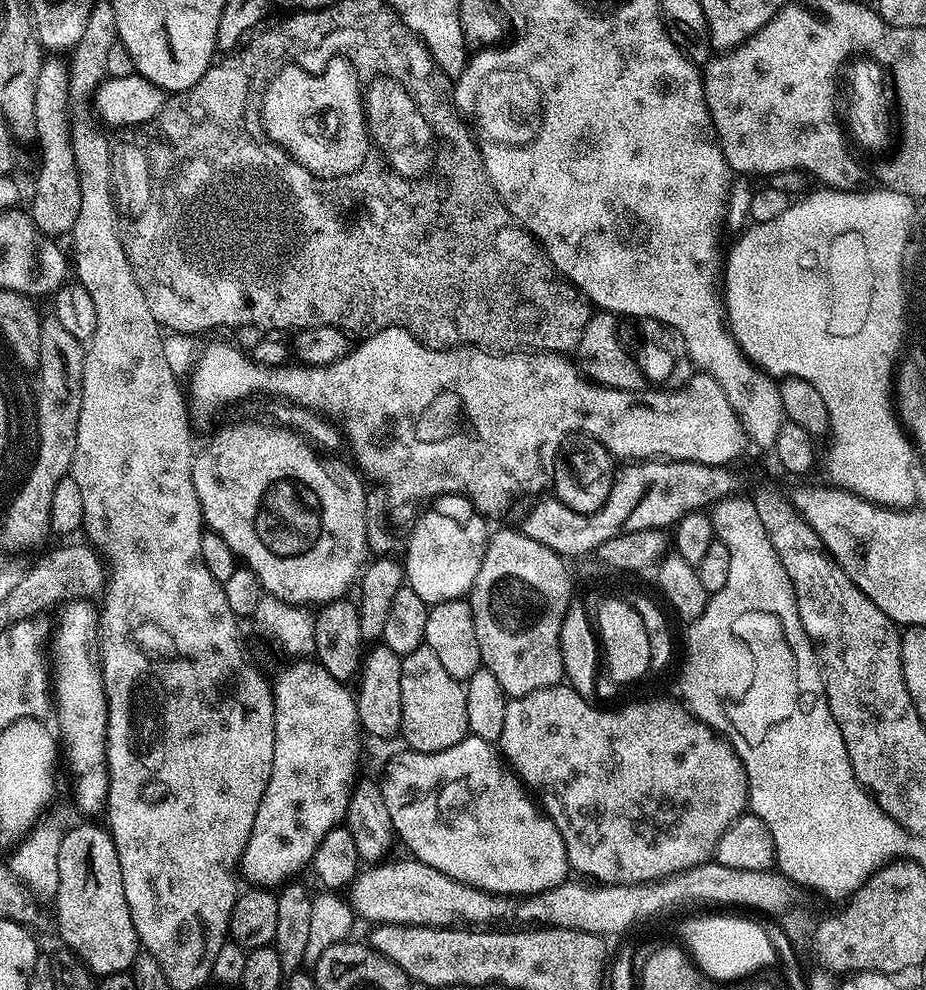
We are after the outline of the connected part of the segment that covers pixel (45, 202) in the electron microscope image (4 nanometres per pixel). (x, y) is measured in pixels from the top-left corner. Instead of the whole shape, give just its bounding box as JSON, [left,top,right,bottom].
[30,59,81,238]

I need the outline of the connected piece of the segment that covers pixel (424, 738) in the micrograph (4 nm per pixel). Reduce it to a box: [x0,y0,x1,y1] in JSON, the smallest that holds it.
[402,643,469,752]

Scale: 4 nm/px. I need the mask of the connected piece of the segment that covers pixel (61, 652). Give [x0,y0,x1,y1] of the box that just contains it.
[54,602,108,812]

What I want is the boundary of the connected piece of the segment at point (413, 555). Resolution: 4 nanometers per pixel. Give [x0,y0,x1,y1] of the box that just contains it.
[402,496,490,605]

